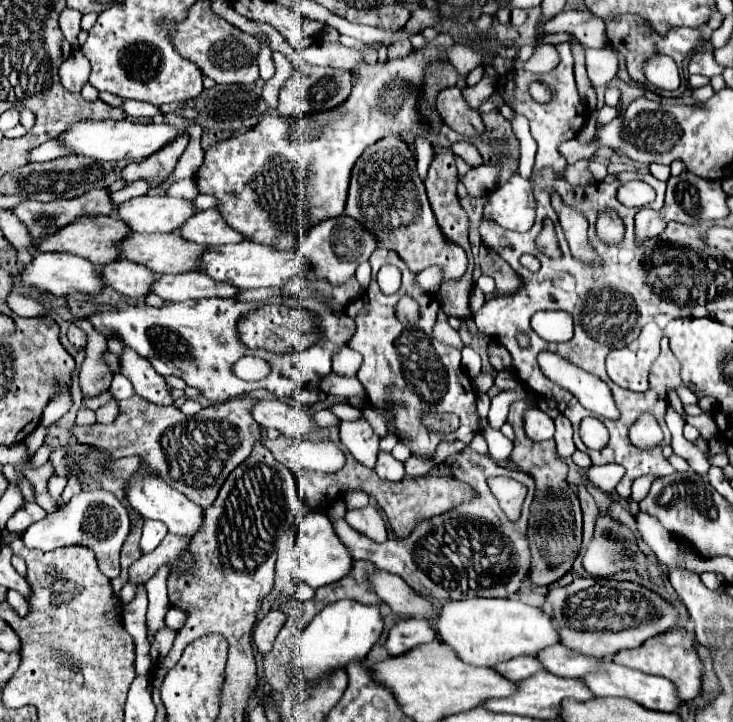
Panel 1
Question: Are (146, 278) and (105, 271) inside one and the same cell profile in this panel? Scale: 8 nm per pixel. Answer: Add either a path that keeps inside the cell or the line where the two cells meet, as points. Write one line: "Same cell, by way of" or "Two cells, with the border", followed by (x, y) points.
Same cell, by way of (126, 275)

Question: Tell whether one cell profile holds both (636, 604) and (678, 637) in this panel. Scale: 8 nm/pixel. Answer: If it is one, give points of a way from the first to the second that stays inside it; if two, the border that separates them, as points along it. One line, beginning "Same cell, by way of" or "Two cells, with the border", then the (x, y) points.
Two cells, with the border (611, 659), (620, 650), (637, 648), (645, 641), (648, 641), (648, 638), (666, 633), (666, 630), (671, 630), (677, 625)

